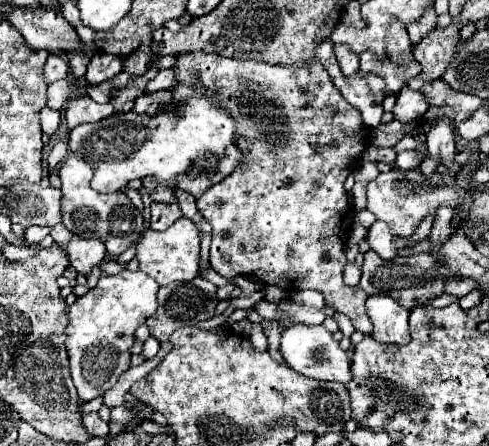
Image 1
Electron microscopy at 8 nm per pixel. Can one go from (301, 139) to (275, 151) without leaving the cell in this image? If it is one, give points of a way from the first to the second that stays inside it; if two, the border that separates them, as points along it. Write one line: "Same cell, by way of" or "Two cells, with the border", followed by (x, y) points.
Same cell, by way of (286, 136)

